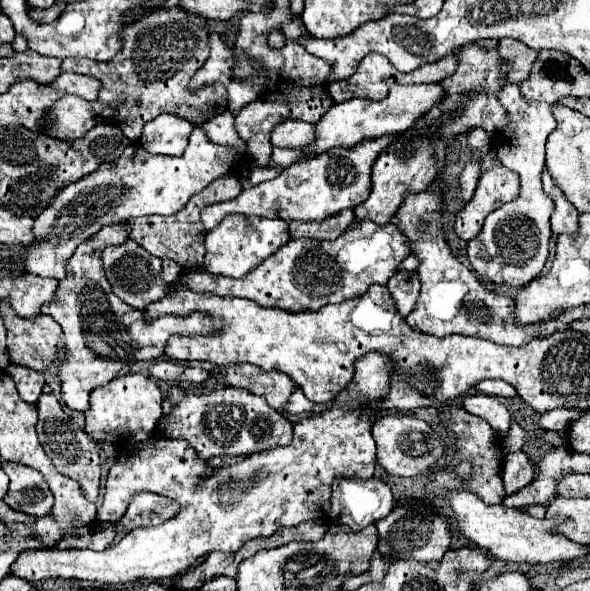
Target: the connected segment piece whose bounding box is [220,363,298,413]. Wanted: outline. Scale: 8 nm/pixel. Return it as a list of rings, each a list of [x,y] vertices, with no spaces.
[[[240,363],[240,365],[222,365],[220,375],[226,385],[248,389],[268,401],[268,405],[276,411],[286,411],[286,403],[298,385],[292,377],[280,371],[262,371],[256,365]]]

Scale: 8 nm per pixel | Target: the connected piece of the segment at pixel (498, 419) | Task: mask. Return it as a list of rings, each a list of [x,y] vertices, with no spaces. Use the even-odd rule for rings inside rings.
[[[482,393],[468,395],[464,399],[464,409],[468,413],[472,413],[472,415],[478,415],[478,417],[486,419],[500,439],[508,433],[508,429],[510,429],[510,425],[514,421],[512,415],[504,409],[504,405],[496,397],[482,395]]]

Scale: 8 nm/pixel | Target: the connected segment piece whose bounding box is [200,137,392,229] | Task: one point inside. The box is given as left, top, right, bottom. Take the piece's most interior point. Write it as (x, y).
(310, 191)

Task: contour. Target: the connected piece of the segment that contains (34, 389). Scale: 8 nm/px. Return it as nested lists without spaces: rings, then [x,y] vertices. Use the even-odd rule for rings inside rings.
[[[10,365],[6,369],[6,373],[14,379],[18,393],[24,401],[28,403],[36,403],[40,393],[42,393],[42,385],[44,385],[44,375],[40,371],[34,369],[26,369],[20,365]]]

